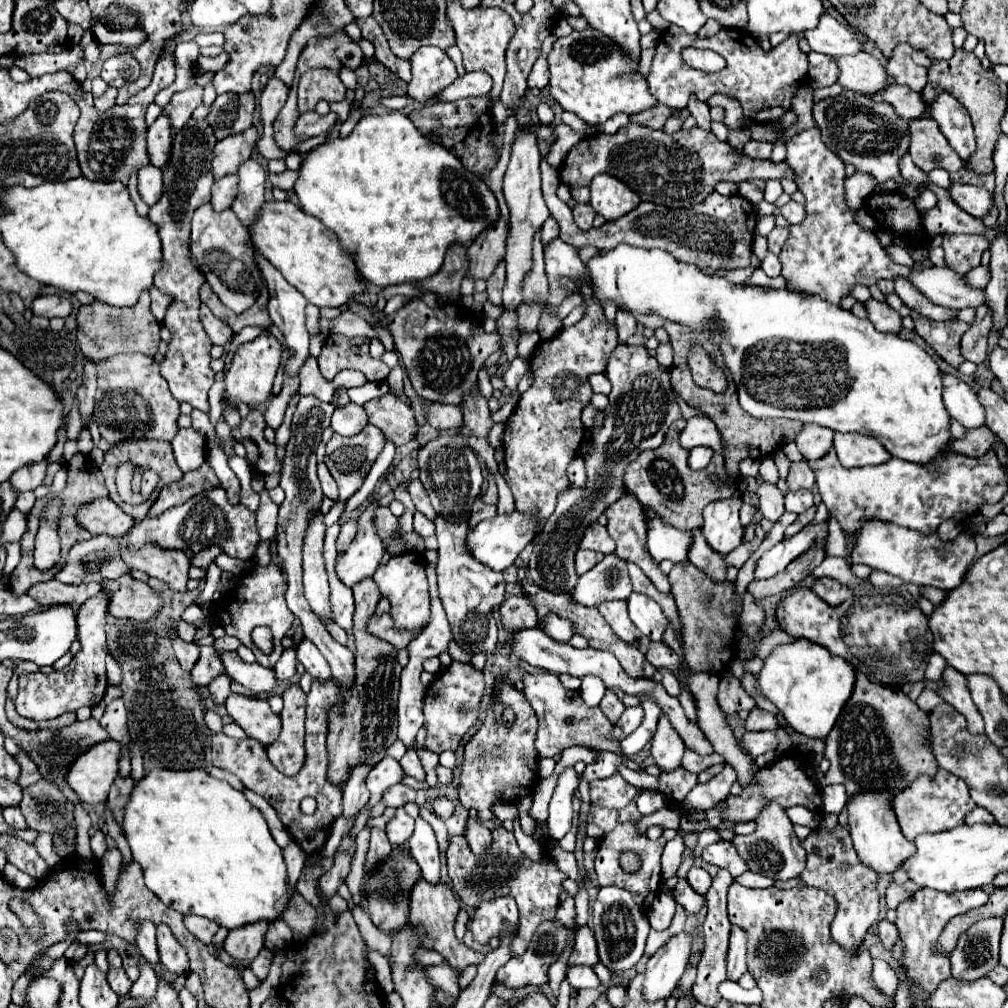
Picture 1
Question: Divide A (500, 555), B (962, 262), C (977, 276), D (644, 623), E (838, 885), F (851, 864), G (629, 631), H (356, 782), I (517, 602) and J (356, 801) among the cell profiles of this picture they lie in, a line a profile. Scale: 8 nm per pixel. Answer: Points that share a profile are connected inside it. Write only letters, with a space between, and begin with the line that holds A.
A
B
C
D
E F
G
H J
I

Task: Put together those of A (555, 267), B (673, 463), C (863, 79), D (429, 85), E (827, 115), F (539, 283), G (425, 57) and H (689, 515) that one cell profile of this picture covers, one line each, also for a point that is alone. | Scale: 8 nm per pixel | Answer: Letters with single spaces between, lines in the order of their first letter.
A
B H
C
D G
E
F

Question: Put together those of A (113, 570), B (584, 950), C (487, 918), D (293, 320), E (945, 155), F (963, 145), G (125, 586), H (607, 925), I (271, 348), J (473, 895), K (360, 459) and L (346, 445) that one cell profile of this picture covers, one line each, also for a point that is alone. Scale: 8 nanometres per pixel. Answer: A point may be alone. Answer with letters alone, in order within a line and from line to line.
A
B
C
D
E
F
G
H
I
J
K L

